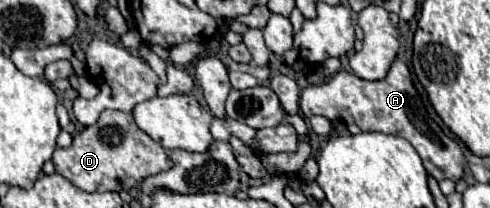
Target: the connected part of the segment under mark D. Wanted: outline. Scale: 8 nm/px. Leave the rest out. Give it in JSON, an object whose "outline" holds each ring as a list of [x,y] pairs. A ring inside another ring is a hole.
{"outline":[[[103,111],[97,125],[85,127],[73,135],[73,143],[67,149],[55,149],[53,153],[55,171],[67,177],[75,187],[83,191],[129,191],[137,187],[141,179],[157,175],[173,167],[167,151],[141,131],[131,113]]]}

